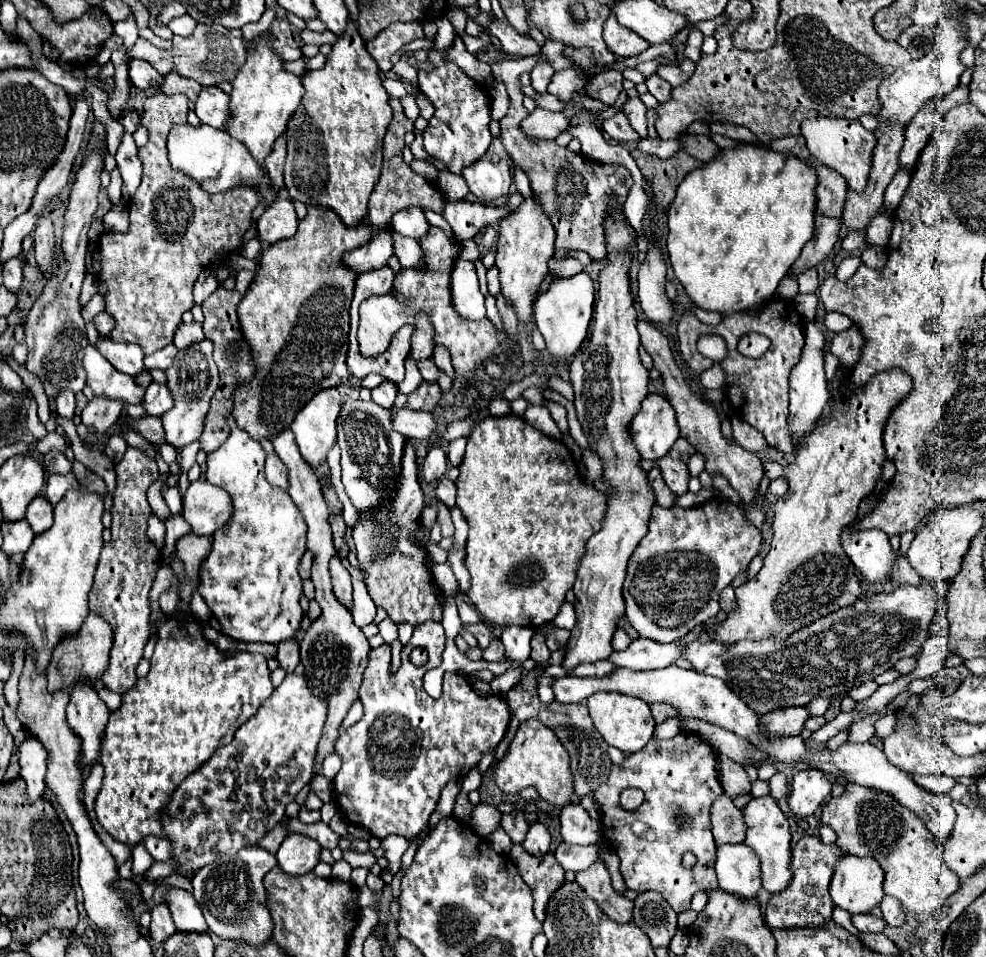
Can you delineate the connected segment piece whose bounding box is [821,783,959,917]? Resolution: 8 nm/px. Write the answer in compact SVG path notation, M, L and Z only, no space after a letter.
M847 783L845 793L823 807L821 821L837 833L837 845L845 853L877 859L885 871L885 895L895 897L905 911L917 917L927 917L943 907L949 895L959 889L959 877L945 865L933 833L913 811L885 793Z

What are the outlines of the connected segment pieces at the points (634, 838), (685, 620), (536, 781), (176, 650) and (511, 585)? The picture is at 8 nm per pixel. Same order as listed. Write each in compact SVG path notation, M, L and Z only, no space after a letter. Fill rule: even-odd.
M681 731L669 741L649 741L645 749L631 753L621 765L613 765L607 783L593 793L603 809L603 837L621 859L619 869L627 889L661 893L675 913L687 911L695 893L717 889L713 869L717 847L709 813L723 787L717 775L717 753L695 735ZM629 787L645 791L645 801L637 811L625 811L619 805L621 791ZM685 851L693 851L699 859L693 869L681 865Z
M713 497L691 509L665 509L661 505L653 505L649 531L629 559L623 585L623 597L627 603L625 613L633 629L639 633L639 637L661 643L675 643L683 639L689 631L719 613L719 593L733 581L737 573L749 567L751 559L761 551L761 541L761 531L745 521L743 509L723 497Z
M529 719L519 725L515 739L509 743L509 749L503 759L493 765L493 779L503 793L519 793L523 787L533 785L537 793L557 809L569 805L573 793L573 775L569 769L569 753L555 737L555 733L541 725L537 719Z
M173 613L167 617L167 623L159 627L159 641L155 645L155 653L151 657L151 669L147 673L147 677L137 679L137 685L123 695L123 703L117 711L113 711L109 715L109 723L105 727L105 733L101 737L101 765L105 767L105 777L103 777L103 787L95 799L95 813L97 813L97 823L119 843L125 843L129 847L135 847L137 843L143 841L143 837L147 835L155 835L155 837L165 837L165 833L161 833L161 821L157 821L157 813L161 813L161 809L165 809L165 801L169 801L169 793L173 793L173 789L177 789L177 785L181 785L181 781L195 773L209 757L213 757L213 753L223 747L229 745L229 741L233 741L235 731L239 729L241 723L245 723L249 717L253 717L259 709L259 705L275 691L269 679L269 667L267 667L267 659L259 653L235 653L233 657L223 657L223 653L207 643L201 635L201 623L191 615L191 613Z
M519 415L487 417L469 435L465 455L459 463L457 507L469 523L465 565L471 573L469 601L493 627L543 627L559 613L565 593L577 579L585 541L601 529L607 499L581 479L571 451L557 439L533 429Z

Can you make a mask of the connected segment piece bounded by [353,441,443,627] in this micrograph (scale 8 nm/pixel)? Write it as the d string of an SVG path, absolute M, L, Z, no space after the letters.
M405 441L405 453L401 459L401 475L397 477L397 489L393 501L389 501L389 509L379 509L377 513L369 513L369 517L361 515L357 525L353 527L353 541L357 549L359 569L365 575L367 591L377 607L383 607L387 615L395 623L421 625L427 619L441 621L443 605L441 605L441 589L437 587L431 567L427 563L425 547L415 543L415 533L421 529L421 511L423 489L417 479L417 455L411 441Z

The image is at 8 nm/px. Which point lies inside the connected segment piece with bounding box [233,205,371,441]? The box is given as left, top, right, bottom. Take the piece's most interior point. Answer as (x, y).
(294, 315)

